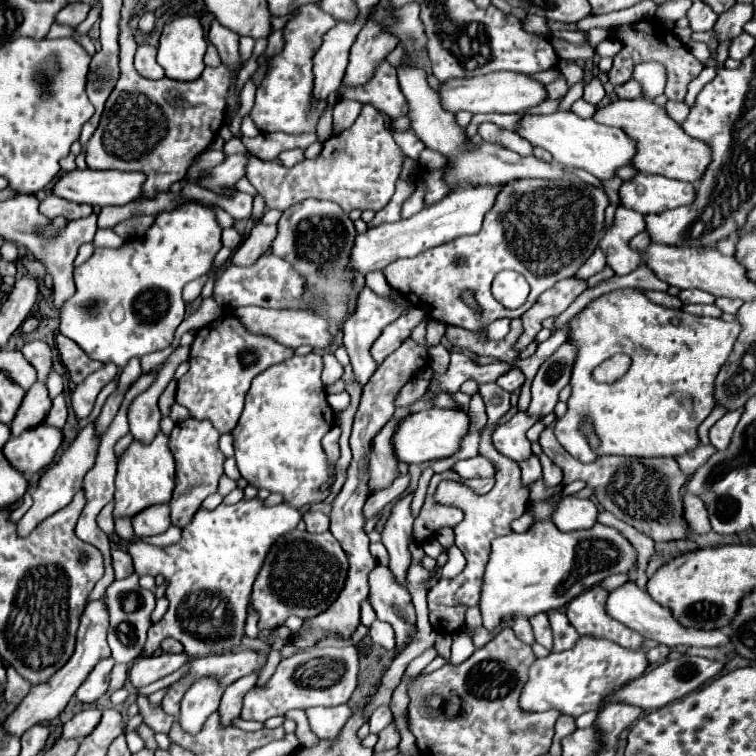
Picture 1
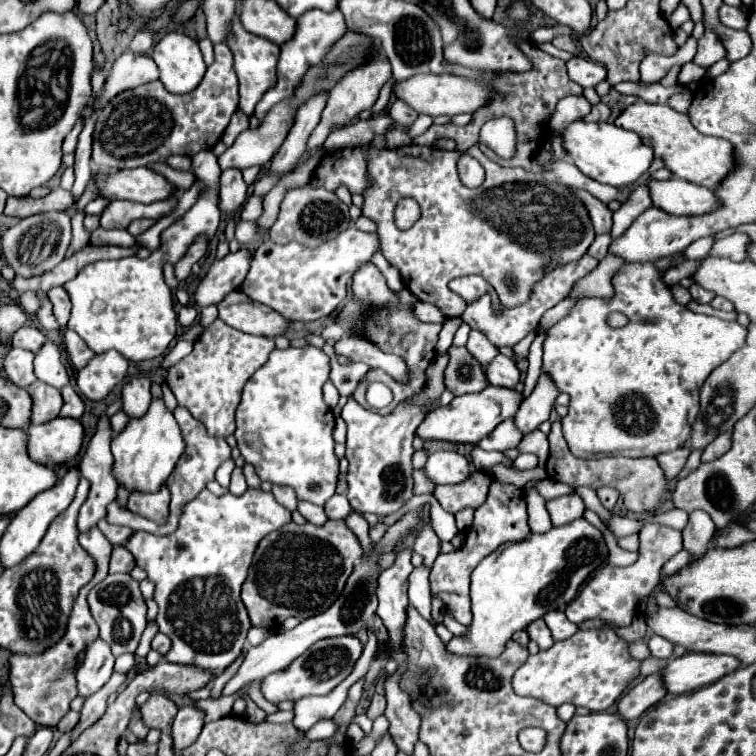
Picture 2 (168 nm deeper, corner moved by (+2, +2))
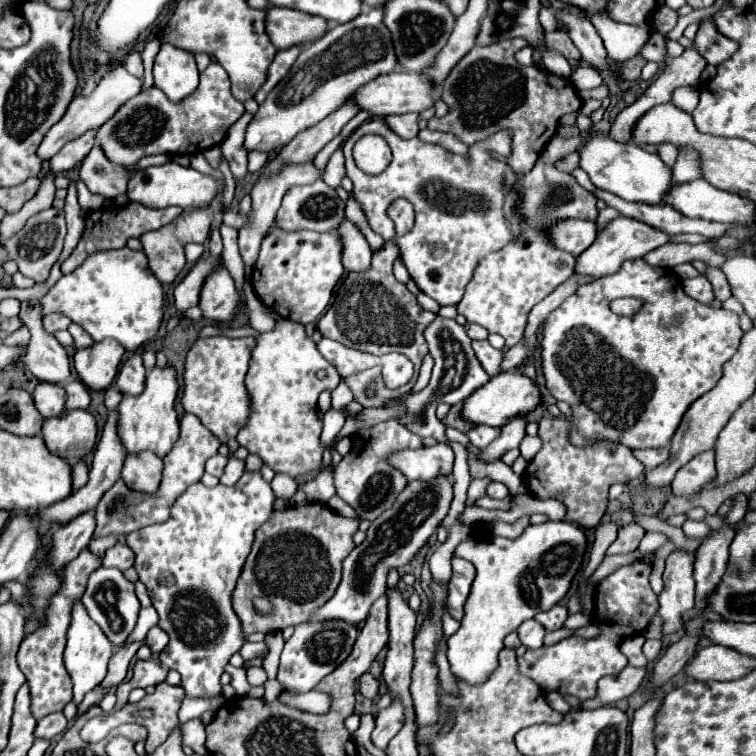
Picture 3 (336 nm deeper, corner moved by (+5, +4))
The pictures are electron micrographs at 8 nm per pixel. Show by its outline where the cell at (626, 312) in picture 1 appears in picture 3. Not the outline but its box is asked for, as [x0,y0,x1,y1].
[541,259,743,449]

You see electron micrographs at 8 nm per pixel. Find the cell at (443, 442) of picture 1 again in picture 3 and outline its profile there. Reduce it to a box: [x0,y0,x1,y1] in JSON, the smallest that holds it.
[463,371,541,427]

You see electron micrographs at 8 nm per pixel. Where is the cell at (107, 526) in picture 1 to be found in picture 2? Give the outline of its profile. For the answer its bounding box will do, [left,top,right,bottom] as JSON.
[98,517,132,545]

